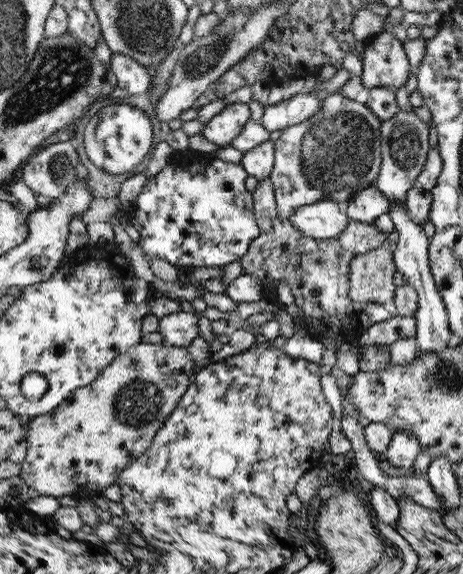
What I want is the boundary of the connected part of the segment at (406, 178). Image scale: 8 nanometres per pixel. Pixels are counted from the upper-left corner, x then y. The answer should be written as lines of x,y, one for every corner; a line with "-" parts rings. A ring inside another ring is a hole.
399,109
391,120
381,120
381,166
376,186
387,197
390,205
405,203
408,191
416,185
421,171
424,171
429,153
427,135
429,129
425,127
425,123
421,123
415,111

